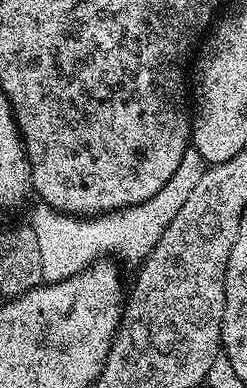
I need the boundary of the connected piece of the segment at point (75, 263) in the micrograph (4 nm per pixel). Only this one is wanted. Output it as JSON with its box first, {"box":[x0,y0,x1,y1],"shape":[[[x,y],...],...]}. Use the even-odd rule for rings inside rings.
{"box":[30,146,205,283],"shape":[[[188,146],[182,157],[182,165],[144,203],[136,203],[132,207],[125,207],[122,211],[109,211],[106,215],[81,217],[79,215],[63,215],[61,211],[37,202],[31,208],[32,219],[30,225],[34,229],[34,237],[38,237],[38,254],[42,257],[42,280],[44,283],[57,283],[74,277],[80,271],[87,271],[103,255],[117,255],[133,265],[139,264],[154,249],[154,245],[162,237],[166,225],[174,221],[178,209],[186,205],[186,197],[198,186],[205,169],[205,162],[196,150]]]}

